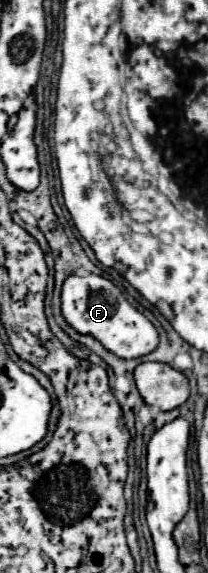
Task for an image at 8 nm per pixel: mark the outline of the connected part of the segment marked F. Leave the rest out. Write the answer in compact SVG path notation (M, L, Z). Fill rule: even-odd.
M74 273L66 277L62 285L62 315L68 321L68 325L74 327L78 333L92 335L108 351L122 359L142 357L158 347L156 327L126 301L126 297L112 281L100 275L90 273L80 277Z

